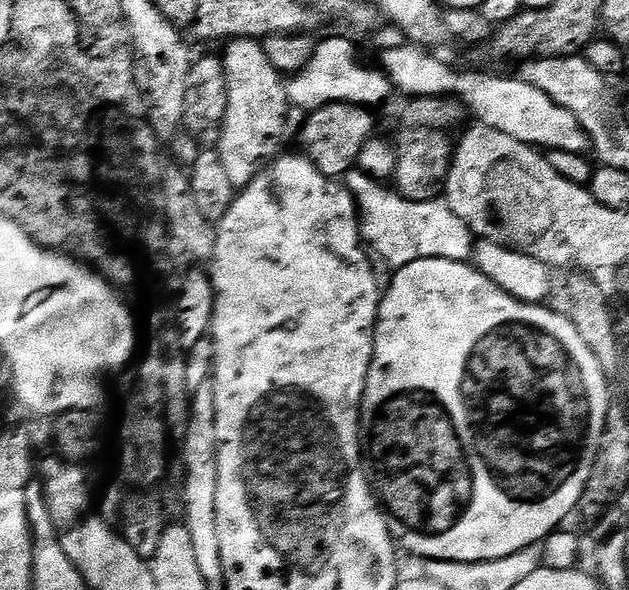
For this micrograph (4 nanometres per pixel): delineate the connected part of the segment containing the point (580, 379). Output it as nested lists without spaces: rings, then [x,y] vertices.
[[[419,259],[415,263],[407,263],[401,269],[392,274],[393,282],[381,294],[381,305],[377,308],[377,327],[373,331],[373,362],[367,375],[365,394],[361,400],[361,432],[363,434],[363,449],[367,454],[367,465],[371,470],[371,484],[375,490],[375,496],[385,514],[389,530],[393,532],[394,542],[402,550],[414,553],[420,559],[431,561],[490,561],[491,559],[503,559],[507,555],[515,555],[515,551],[523,551],[523,547],[531,547],[544,542],[550,533],[560,530],[561,525],[569,516],[575,513],[583,495],[587,479],[591,476],[591,469],[595,464],[597,452],[600,449],[603,431],[607,423],[607,413],[611,404],[609,397],[610,378],[605,377],[603,368],[595,359],[594,352],[587,347],[586,340],[579,335],[575,323],[564,312],[556,313],[553,309],[544,309],[544,304],[528,305],[525,301],[517,301],[507,291],[503,291],[487,275],[483,275],[472,264],[451,259]]]

